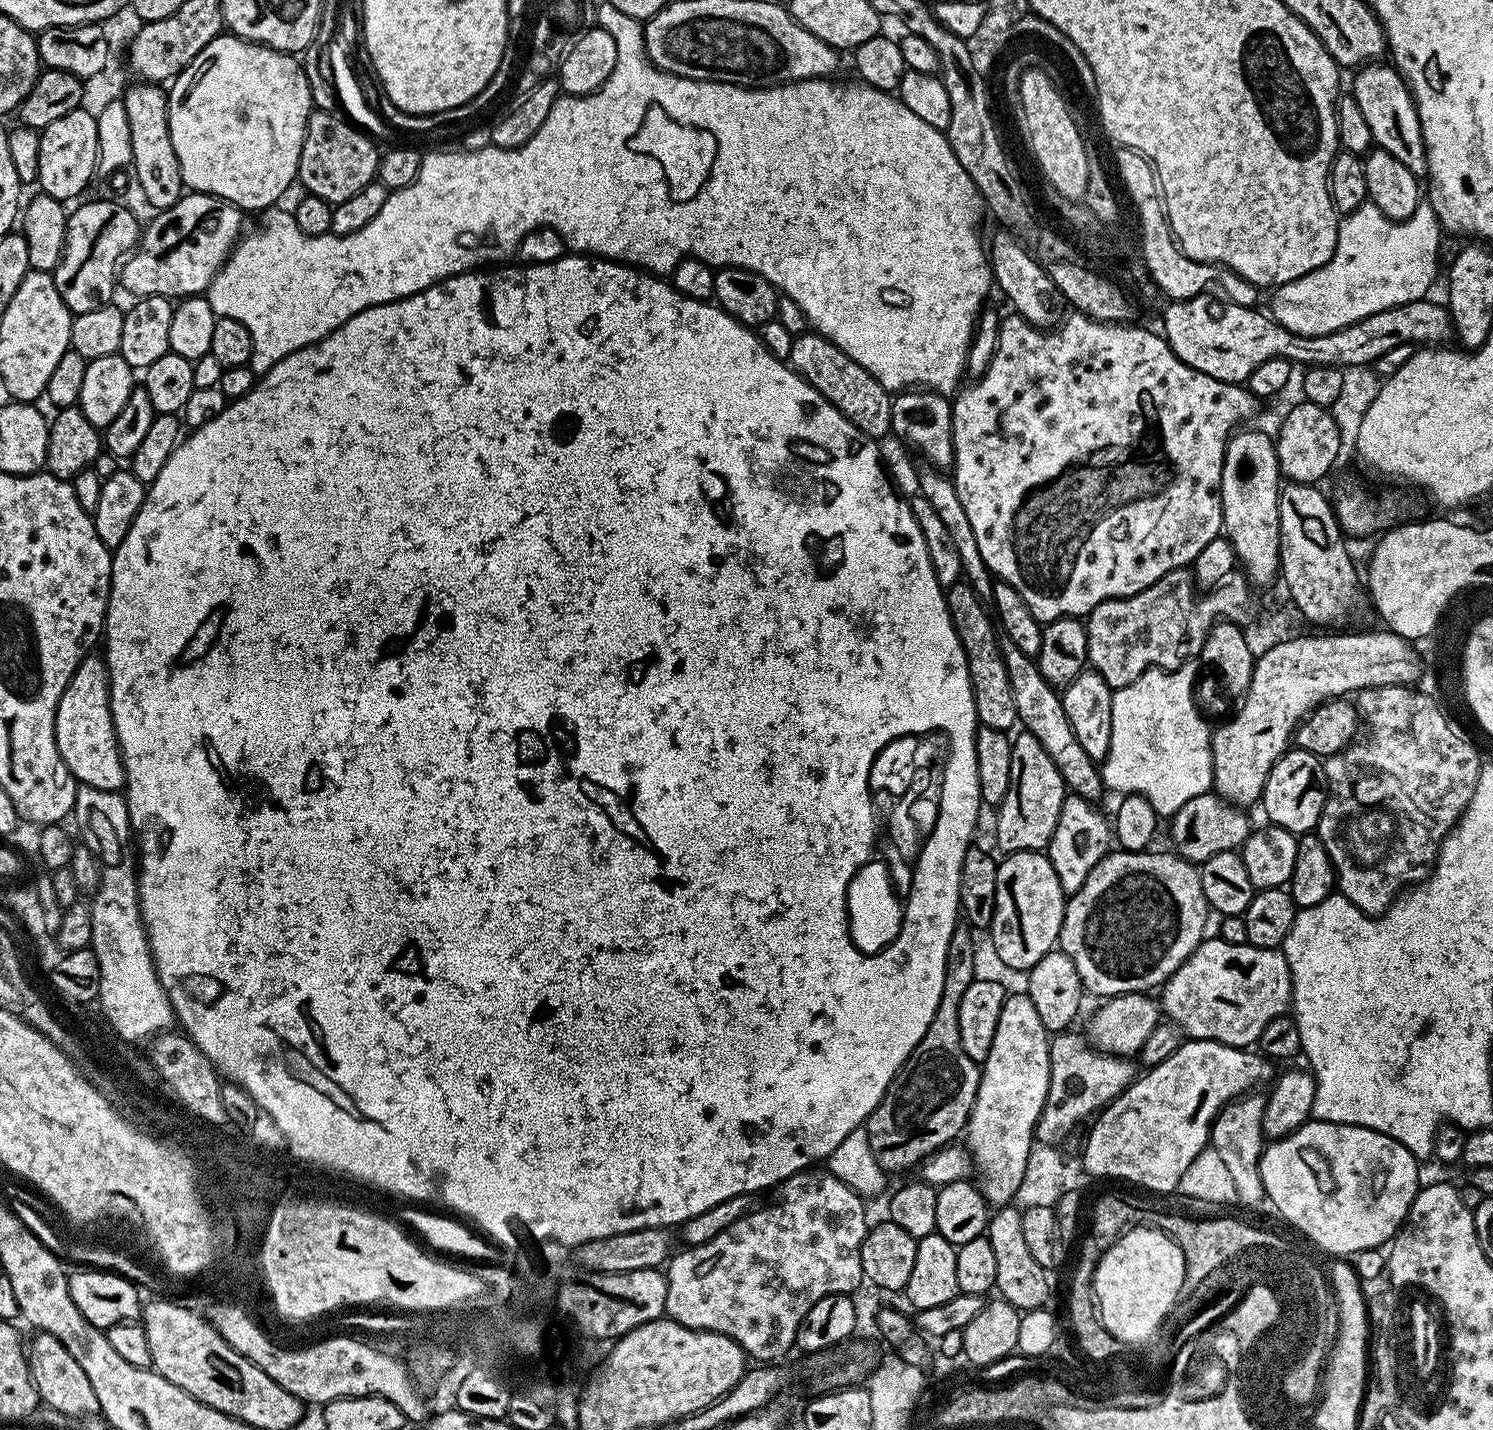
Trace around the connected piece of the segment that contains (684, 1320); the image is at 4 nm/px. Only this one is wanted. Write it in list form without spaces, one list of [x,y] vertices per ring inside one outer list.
[[[805,1170],[794,1173],[779,1184],[778,1193],[780,1192],[780,1197],[777,1198],[776,1204],[768,1204],[765,1208],[757,1206],[742,1218],[738,1218],[738,1222],[734,1222],[734,1226],[726,1226],[726,1230],[722,1230],[722,1234],[718,1234],[718,1238],[710,1238],[710,1242],[706,1242],[697,1248],[685,1247],[684,1252],[677,1251],[666,1265],[668,1289],[666,1290],[664,1310],[667,1319],[699,1332],[717,1332],[723,1336],[728,1336],[744,1351],[745,1357],[752,1359],[753,1356],[756,1359],[753,1361],[776,1362],[784,1358],[780,1356],[786,1355],[790,1350],[793,1351],[798,1326],[802,1322],[802,1318],[806,1318],[806,1310],[810,1310],[810,1306],[814,1306],[814,1302],[822,1302],[822,1298],[827,1296],[855,1293],[855,1288],[864,1280],[860,1251],[862,1250],[862,1242],[868,1237],[870,1227],[870,1219],[868,1220],[867,1214],[864,1213],[865,1201],[857,1192],[850,1190],[850,1186],[846,1186],[846,1182],[834,1178],[832,1172],[827,1170],[816,1171],[820,1170]]]

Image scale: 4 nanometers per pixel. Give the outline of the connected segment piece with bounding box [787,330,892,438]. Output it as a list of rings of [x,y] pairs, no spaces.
[[[808,330],[793,339],[787,363],[806,383],[814,386],[822,398],[826,398],[846,419],[854,422],[858,430],[873,438],[887,437],[891,433],[892,396],[889,389],[882,387],[865,368],[858,366],[854,358],[838,350],[834,342]]]

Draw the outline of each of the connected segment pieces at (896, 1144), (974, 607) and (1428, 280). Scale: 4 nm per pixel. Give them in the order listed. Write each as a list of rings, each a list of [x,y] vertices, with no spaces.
[[[968,926],[954,930],[946,950],[946,974],[938,1010],[922,1042],[908,1055],[880,1105],[866,1121],[870,1150],[874,1150],[874,1158],[886,1174],[915,1169],[940,1148],[947,1148],[959,1132],[961,1135],[967,1129],[982,1071],[981,1065],[975,1064],[970,1054],[962,1050],[962,1034],[958,1030],[958,1006],[962,1006],[966,986],[975,979],[972,931]]]
[[[967,582],[954,584],[947,589],[946,599],[956,636],[960,639],[960,645],[964,647],[968,674],[972,683],[976,719],[985,728],[1007,733],[1008,728],[1017,727],[1018,721],[1010,678],[1007,668],[1003,664],[1003,654],[997,648],[998,632],[994,627],[993,617],[990,615],[989,609],[988,612],[984,609],[985,601]]]
[[[1366,202],[1360,208],[1353,210],[1351,214],[1343,217],[1336,226],[1336,249],[1330,259],[1312,272],[1308,272],[1302,278],[1291,280],[1285,284],[1279,285],[1273,293],[1277,303],[1270,309],[1270,315],[1273,320],[1280,323],[1286,330],[1293,332],[1298,336],[1325,336],[1331,332],[1342,330],[1346,326],[1350,326],[1354,322],[1358,322],[1362,318],[1366,318],[1370,314],[1378,314],[1378,310],[1386,310],[1393,308],[1396,304],[1403,304],[1406,300],[1423,300],[1429,295],[1428,292],[1432,288],[1432,283],[1436,280],[1436,267],[1440,264],[1440,236],[1442,237],[1442,229],[1440,220],[1434,214],[1432,205],[1427,202],[1421,204],[1414,210],[1414,214],[1410,214],[1408,220],[1391,220],[1382,214],[1382,210],[1378,210],[1371,202]]]

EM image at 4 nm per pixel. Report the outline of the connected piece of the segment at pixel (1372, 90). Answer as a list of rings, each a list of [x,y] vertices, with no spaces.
[[[1388,62],[1363,65],[1353,76],[1356,77],[1352,80],[1350,94],[1358,102],[1362,115],[1370,125],[1375,147],[1394,154],[1394,158],[1398,158],[1398,162],[1402,162],[1406,170],[1410,170],[1417,178],[1423,177],[1428,170],[1428,150],[1424,146],[1416,104],[1404,77]]]

